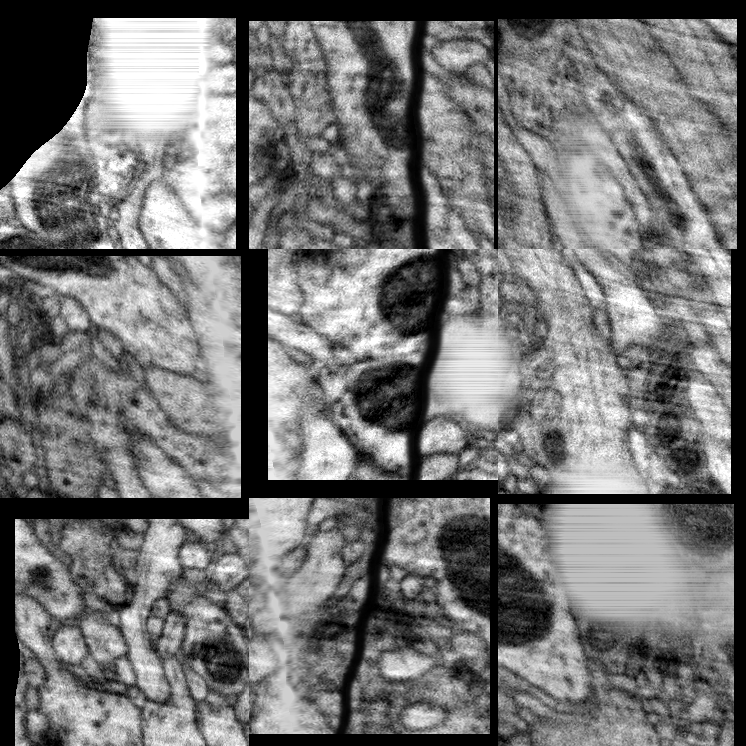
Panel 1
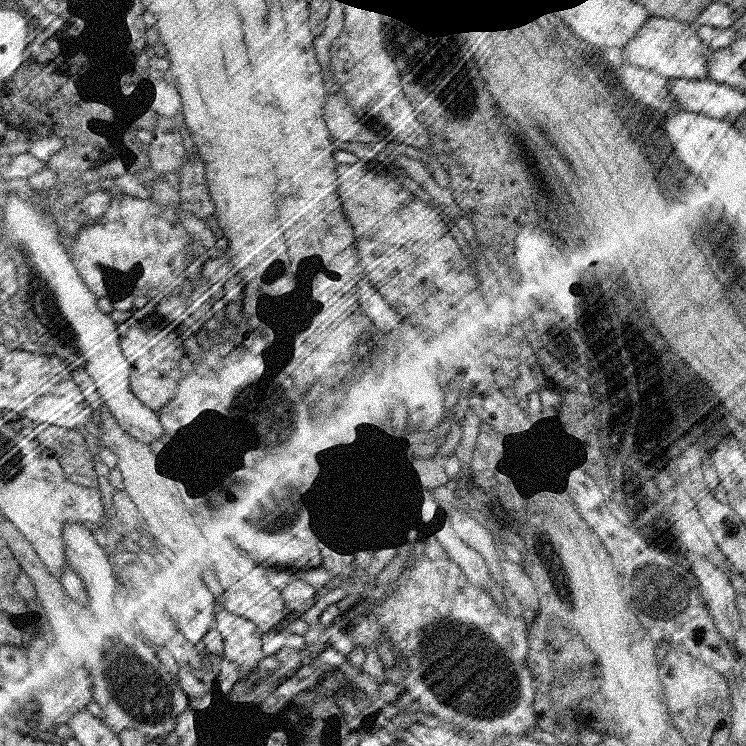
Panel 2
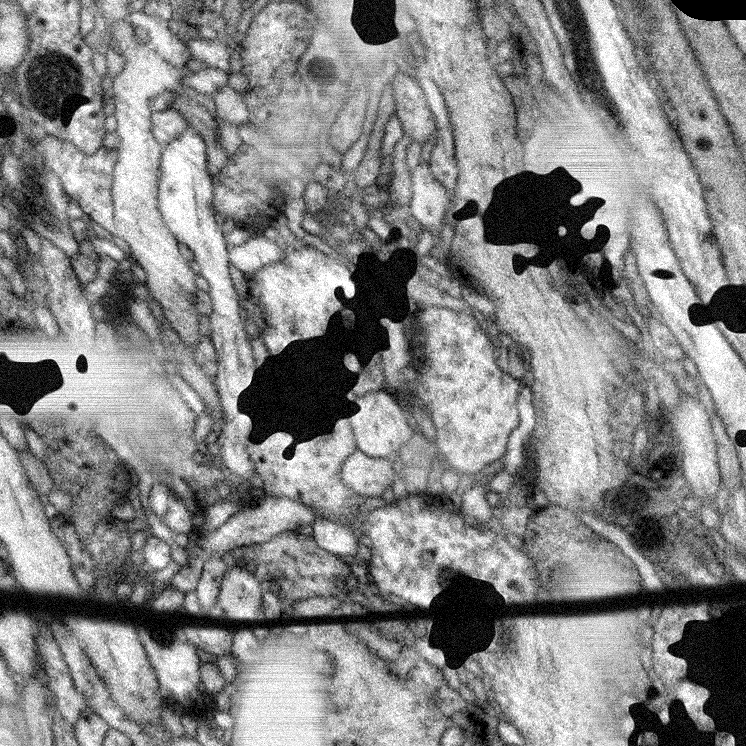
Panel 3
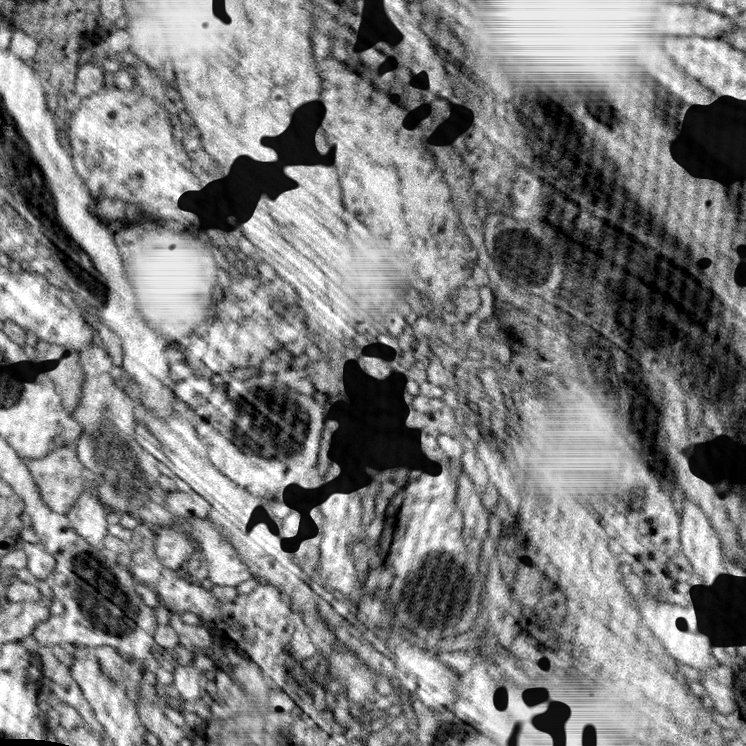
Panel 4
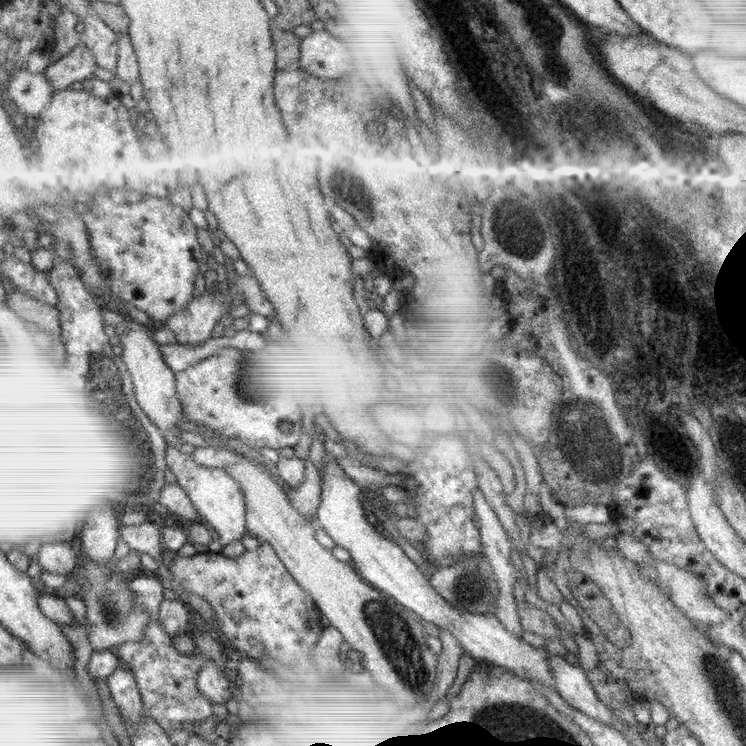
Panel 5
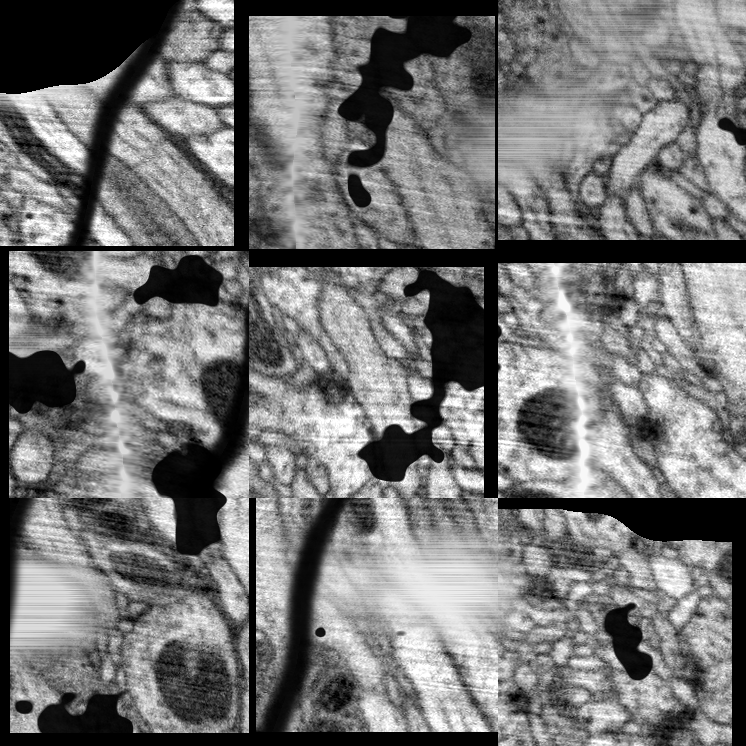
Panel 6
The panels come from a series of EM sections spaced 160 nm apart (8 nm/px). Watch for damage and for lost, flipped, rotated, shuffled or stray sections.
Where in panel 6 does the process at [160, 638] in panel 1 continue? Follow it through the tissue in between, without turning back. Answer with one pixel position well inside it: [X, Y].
[659, 126]

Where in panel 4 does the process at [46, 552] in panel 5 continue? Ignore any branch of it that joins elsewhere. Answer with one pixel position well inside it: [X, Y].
[40, 563]

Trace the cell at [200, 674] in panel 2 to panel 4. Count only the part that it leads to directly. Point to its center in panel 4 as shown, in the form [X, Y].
[192, 636]

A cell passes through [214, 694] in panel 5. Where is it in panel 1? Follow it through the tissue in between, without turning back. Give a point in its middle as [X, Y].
[256, 654]

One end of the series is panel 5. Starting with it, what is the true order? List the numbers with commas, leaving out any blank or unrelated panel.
5, 4, 2, 1, 6, 3

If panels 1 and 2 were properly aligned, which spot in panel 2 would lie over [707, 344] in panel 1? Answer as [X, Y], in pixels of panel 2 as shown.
[656, 418]

